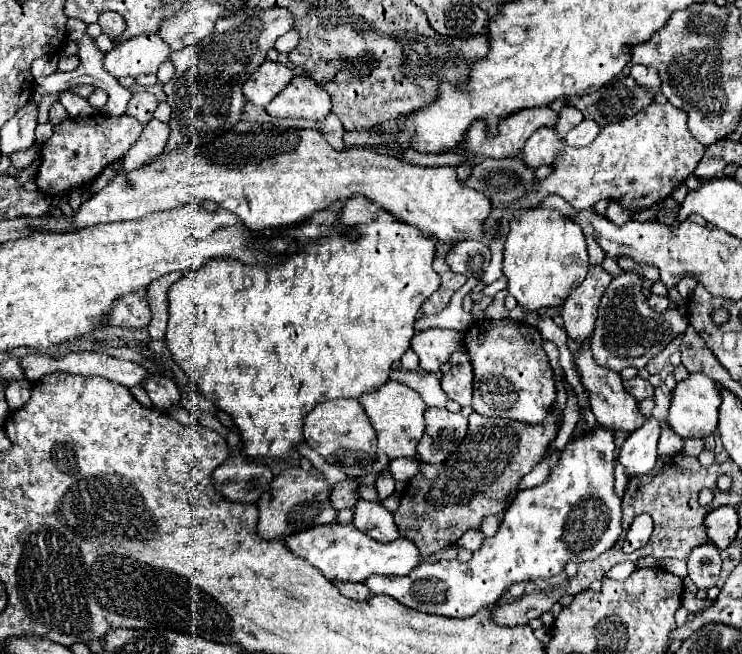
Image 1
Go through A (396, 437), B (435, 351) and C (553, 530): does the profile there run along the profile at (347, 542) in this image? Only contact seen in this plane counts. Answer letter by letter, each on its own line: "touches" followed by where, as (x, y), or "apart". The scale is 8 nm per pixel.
A: apart
B: apart
C: touches (391, 575)

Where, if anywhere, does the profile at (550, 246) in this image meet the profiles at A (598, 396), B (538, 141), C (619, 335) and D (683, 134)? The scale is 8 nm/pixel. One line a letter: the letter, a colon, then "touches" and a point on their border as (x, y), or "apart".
A: apart
B: apart
C: apart
D: touches (529, 208)

